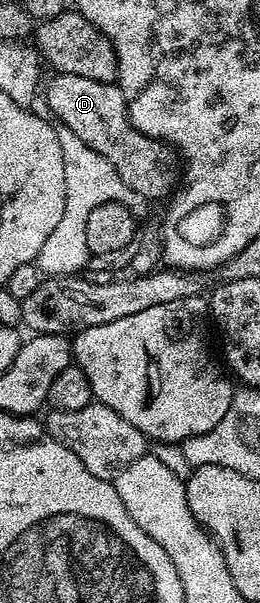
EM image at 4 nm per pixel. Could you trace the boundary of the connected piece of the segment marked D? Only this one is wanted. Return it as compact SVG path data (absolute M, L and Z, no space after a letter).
M60 73L52 76L49 88L44 88L45 99L53 110L52 118L57 123L67 125L79 141L91 145L95 153L107 157L113 167L123 177L123 181L133 191L134 196L145 199L168 200L174 194L173 163L169 159L161 160L162 144L147 137L135 129L129 119L129 110L121 88L116 83L91 81L91 77L75 77Z

